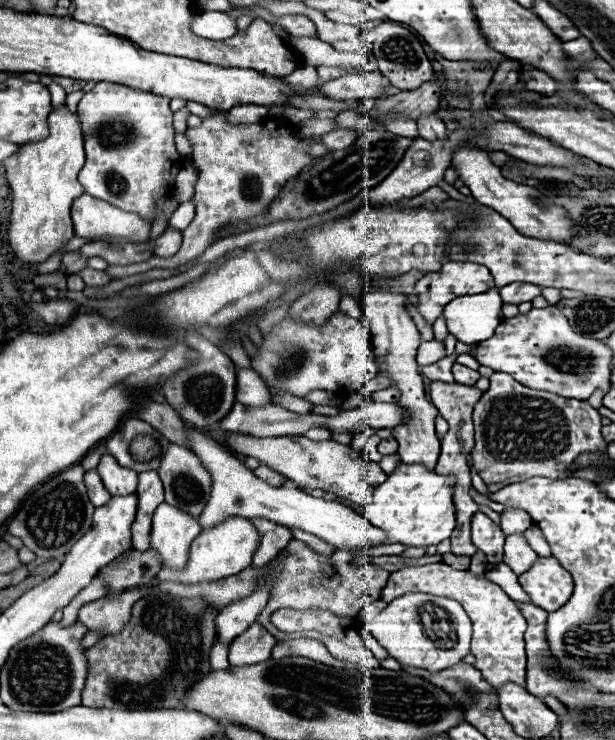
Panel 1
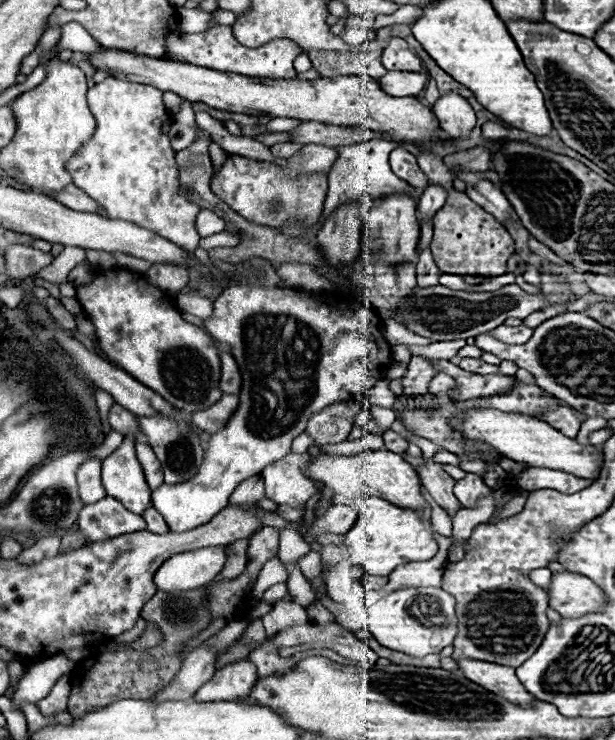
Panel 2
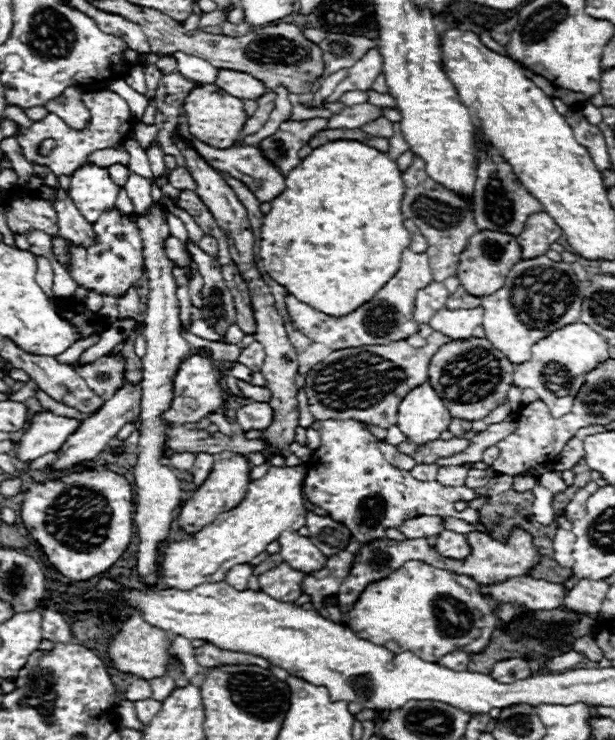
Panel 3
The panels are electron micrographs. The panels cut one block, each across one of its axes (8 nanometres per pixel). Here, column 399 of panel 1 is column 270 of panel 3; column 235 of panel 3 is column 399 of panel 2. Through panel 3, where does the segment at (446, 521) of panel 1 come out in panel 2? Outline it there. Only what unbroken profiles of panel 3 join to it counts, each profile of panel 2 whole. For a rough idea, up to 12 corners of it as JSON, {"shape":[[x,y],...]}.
{"shape":[[366,498],[352,566],[390,576],[438,552],[416,512]]}

